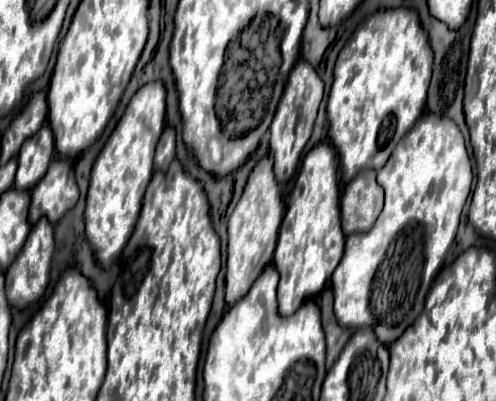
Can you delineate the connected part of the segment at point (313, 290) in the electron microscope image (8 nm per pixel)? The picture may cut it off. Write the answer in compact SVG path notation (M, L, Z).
M321 141L303 157L279 231L273 265L281 275L277 287L281 315L295 313L303 301L323 291L343 257L343 245L345 235L339 221L339 163L333 147Z

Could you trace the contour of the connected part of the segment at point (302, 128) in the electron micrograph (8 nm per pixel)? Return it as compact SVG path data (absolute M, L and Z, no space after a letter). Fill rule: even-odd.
M299 59L297 65L289 73L281 103L277 105L277 111L275 111L271 129L269 129L271 131L269 145L271 145L271 155L273 155L273 169L275 169L275 177L279 183L287 183L297 169L301 151L311 137L313 121L317 117L317 107L321 103L321 97L323 97L323 81L319 79L319 75L315 73L315 69L309 61Z

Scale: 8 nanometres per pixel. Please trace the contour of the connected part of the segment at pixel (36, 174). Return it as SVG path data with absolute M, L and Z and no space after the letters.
M45 125L33 139L25 141L25 147L19 151L19 167L15 175L15 189L31 189L47 171L55 155L51 129Z

